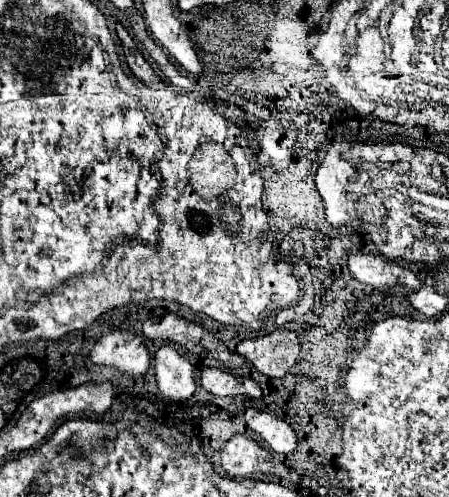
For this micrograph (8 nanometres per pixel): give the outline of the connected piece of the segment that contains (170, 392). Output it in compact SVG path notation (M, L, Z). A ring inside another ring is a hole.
M162 346L154 354L154 368L158 390L164 398L180 402L188 400L194 394L196 380L192 364L184 354L174 350L172 346Z

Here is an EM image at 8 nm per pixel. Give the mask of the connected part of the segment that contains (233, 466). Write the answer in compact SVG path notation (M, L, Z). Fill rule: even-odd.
M236 434L230 438L222 450L222 468L232 478L252 478L264 476L276 466L276 456L268 448L260 446L246 434Z

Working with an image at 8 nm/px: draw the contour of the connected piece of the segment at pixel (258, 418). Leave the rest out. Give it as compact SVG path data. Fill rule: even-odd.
M250 410L246 414L246 422L252 430L260 434L260 438L280 454L288 454L296 448L296 434L290 423L281 417L264 414L258 410Z

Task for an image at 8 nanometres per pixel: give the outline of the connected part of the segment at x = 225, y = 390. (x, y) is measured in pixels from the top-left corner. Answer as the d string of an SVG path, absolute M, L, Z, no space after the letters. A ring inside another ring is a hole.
M206 368L200 376L200 386L214 396L236 396L236 394L250 394L254 398L262 396L256 382L248 378L242 378L240 382L240 378L236 378L234 374L218 370L218 368Z

